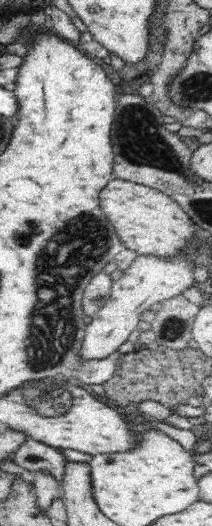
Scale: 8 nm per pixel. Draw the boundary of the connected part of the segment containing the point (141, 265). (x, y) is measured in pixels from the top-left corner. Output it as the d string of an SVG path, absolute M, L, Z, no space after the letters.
M138 255L124 275L112 284L107 303L95 315L88 317L79 351L81 360L102 360L115 354L128 341L130 333L137 329L139 317L144 311L155 303L182 295L195 281L191 262L185 258L163 260L155 256Z

